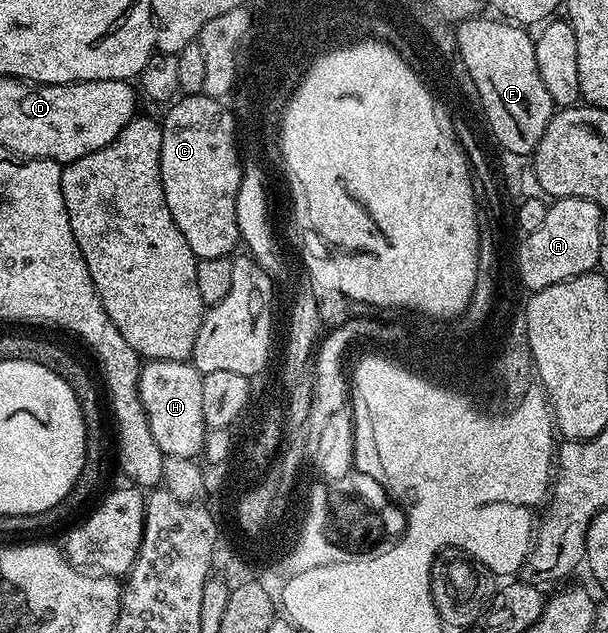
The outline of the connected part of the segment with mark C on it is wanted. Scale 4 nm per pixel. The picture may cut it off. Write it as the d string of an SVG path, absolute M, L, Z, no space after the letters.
M181 95L162 116L162 154L160 155L160 173L162 174L162 190L166 194L166 206L170 206L170 218L178 230L182 230L182 238L186 238L186 246L197 260L206 258L231 257L241 243L238 228L238 215L235 213L241 178L241 153L237 147L236 124L232 116L223 108L221 101L215 96Z

